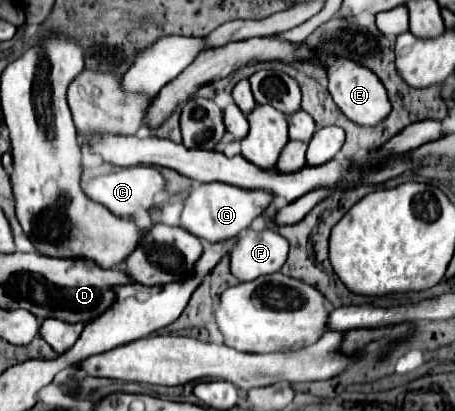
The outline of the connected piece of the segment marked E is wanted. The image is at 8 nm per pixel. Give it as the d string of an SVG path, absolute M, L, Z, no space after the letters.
M326 58L324 64L328 68L330 78L330 96L346 118L350 118L360 126L378 126L388 118L392 104L388 100L386 88L382 86L382 82L374 72L346 58Z

